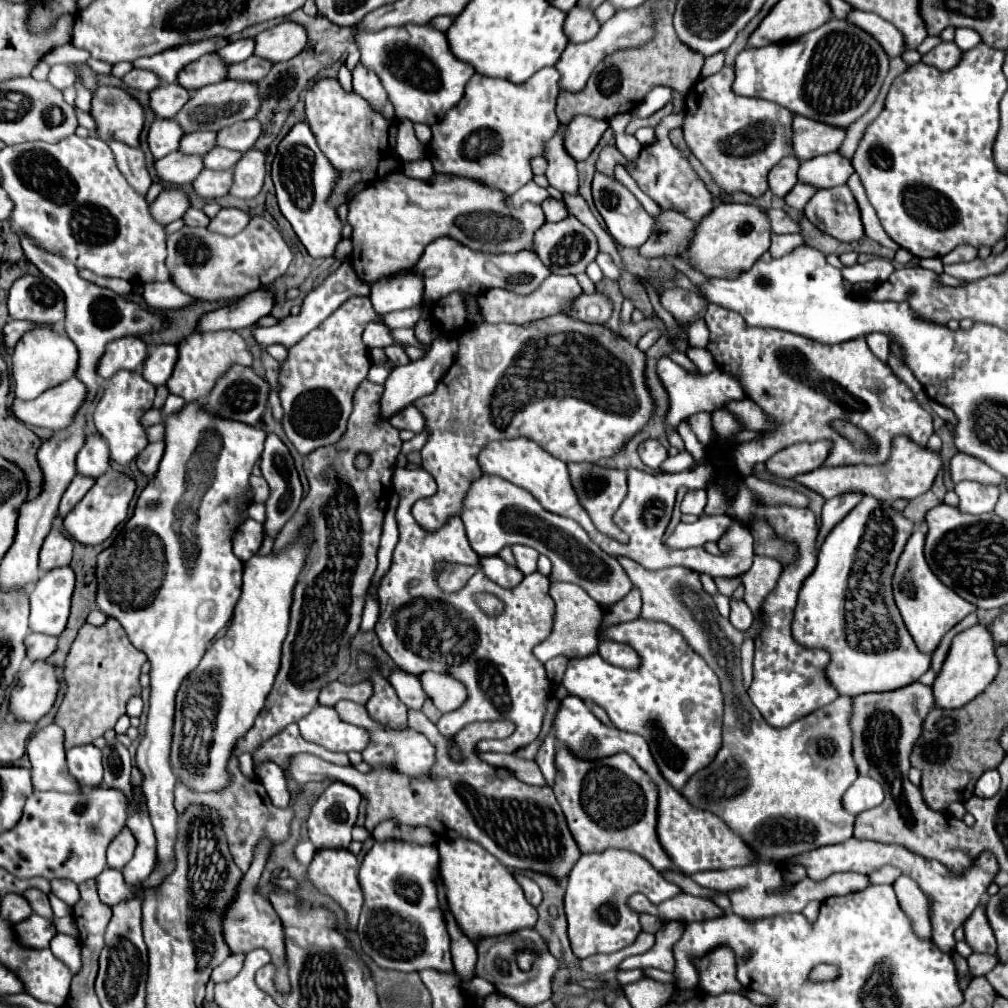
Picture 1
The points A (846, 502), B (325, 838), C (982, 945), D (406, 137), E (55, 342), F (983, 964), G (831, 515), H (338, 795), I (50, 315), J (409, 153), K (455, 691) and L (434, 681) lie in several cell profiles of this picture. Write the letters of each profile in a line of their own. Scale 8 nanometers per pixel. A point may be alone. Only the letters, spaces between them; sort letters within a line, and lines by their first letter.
A G
B H
C
D J
E
F
I
K L

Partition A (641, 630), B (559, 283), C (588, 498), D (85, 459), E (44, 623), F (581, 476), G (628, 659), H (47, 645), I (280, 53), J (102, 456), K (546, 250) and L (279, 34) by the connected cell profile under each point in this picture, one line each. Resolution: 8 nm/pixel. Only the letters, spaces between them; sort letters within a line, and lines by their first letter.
A
B
C F
D J
E
G
H
I L
K

